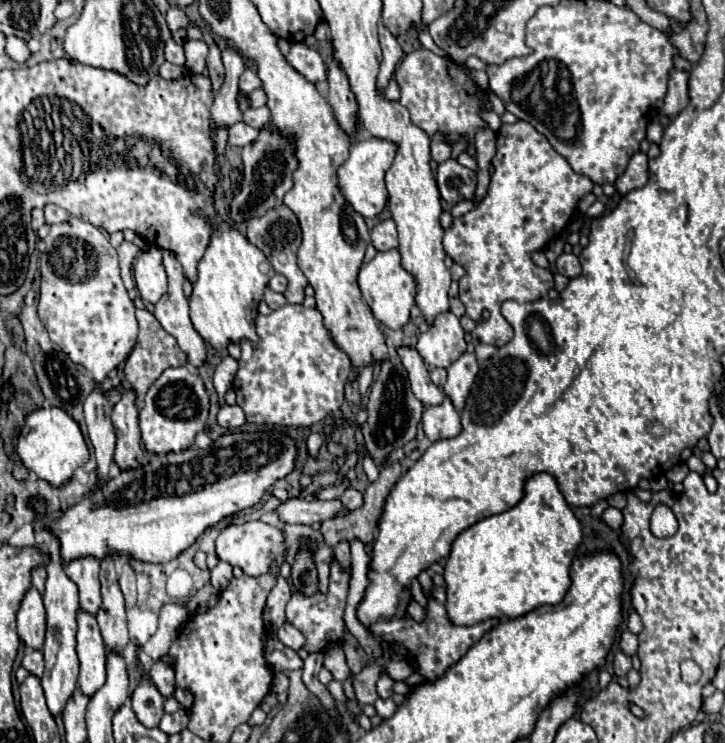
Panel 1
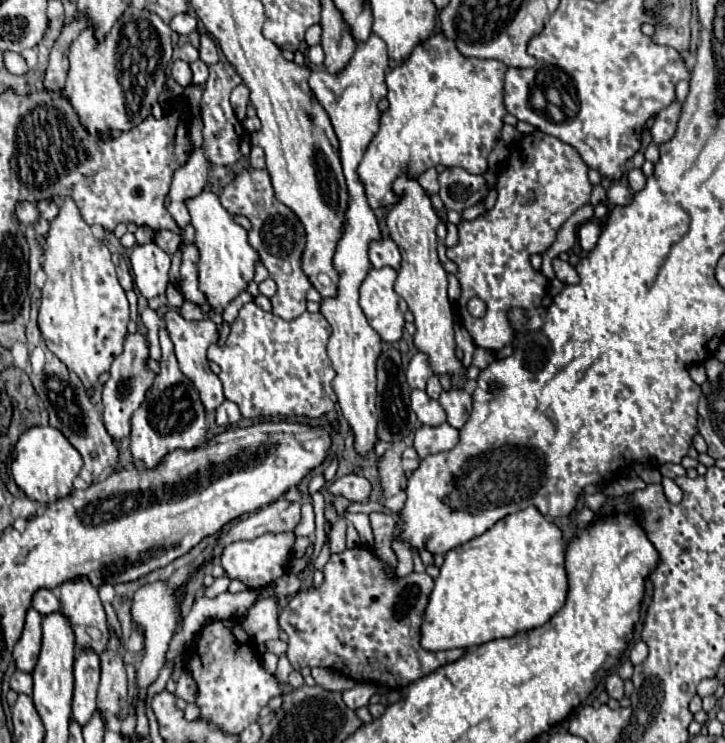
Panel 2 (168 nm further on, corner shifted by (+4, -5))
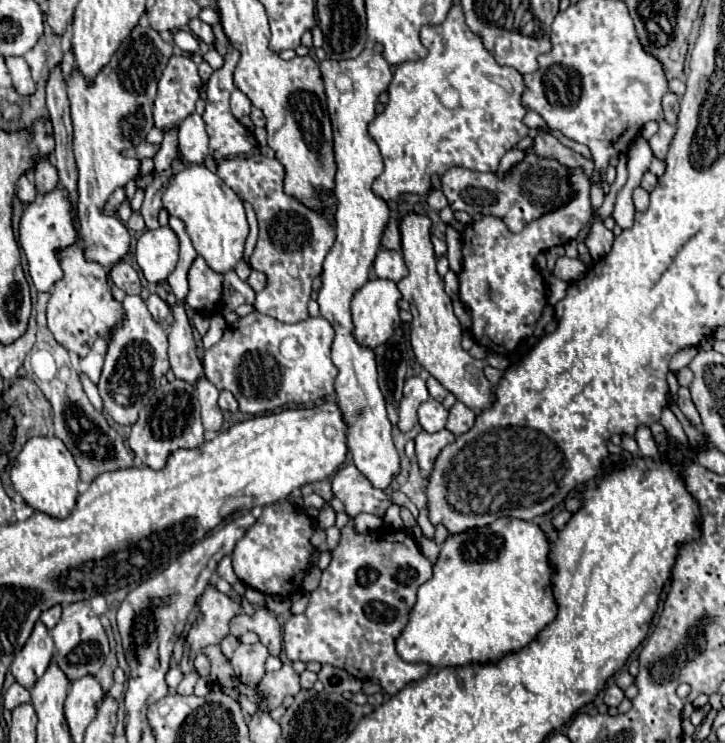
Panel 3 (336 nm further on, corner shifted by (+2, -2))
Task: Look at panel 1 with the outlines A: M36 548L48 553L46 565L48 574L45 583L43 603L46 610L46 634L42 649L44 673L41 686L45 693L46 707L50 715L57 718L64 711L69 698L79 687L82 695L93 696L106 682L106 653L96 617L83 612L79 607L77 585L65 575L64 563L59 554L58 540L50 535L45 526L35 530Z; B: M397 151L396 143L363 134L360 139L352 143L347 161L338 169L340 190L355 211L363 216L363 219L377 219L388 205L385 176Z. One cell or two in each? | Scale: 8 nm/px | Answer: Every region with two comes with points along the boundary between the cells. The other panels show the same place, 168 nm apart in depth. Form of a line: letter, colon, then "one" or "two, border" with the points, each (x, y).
A: two, border (80, 609), (76, 613), (75, 619), (77, 625), (75, 650), (79, 663), (78, 686)
B: one

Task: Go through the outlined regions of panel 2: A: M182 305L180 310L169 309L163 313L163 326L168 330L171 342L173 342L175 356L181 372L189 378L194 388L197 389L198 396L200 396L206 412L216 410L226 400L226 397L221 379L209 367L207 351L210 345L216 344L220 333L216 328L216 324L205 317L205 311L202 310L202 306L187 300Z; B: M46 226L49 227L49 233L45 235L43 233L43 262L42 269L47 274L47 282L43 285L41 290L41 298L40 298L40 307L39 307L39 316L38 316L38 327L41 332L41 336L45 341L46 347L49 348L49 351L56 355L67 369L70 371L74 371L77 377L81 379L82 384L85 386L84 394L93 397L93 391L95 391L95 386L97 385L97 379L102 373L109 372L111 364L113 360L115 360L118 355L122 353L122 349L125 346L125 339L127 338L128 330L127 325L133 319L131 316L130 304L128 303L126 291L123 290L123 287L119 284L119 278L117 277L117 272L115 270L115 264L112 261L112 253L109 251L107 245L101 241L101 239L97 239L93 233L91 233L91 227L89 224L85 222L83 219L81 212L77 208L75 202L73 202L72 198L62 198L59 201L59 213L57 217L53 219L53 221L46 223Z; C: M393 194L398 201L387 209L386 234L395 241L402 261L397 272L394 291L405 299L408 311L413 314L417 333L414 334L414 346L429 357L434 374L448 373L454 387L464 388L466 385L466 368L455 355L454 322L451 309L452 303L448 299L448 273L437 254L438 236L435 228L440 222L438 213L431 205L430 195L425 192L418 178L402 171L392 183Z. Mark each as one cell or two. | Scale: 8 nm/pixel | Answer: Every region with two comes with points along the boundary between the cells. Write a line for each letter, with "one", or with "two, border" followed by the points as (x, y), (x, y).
A: two, border (180, 310), (181, 315), (188, 319), (204, 317)
B: one
C: one

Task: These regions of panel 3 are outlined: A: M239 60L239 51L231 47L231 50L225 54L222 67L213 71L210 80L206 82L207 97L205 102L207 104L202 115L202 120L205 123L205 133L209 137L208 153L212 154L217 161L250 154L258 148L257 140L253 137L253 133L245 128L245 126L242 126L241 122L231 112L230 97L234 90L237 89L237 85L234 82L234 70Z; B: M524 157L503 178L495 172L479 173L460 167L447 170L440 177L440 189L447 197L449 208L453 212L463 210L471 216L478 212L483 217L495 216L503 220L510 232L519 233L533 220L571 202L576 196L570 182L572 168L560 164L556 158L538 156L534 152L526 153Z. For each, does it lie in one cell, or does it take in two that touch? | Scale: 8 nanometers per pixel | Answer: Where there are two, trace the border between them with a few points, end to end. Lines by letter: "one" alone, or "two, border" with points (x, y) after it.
A: one
B: one

